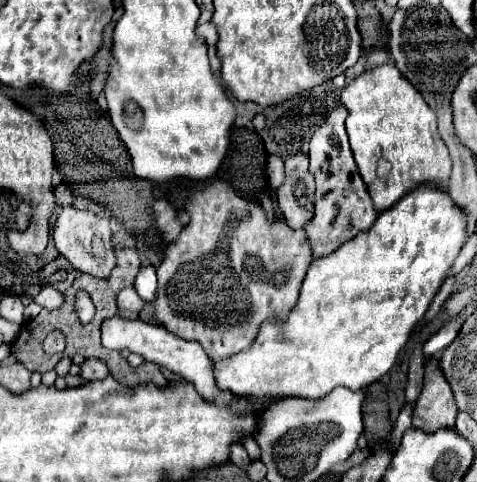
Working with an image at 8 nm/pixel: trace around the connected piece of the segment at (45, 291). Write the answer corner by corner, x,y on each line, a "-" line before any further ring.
52,286
42,288
42,290
34,296
34,302
36,302
38,306
42,306
42,308
48,308
48,310
52,310
52,308
60,306
60,304
62,304
62,300
64,300
64,294
62,294
62,292
58,292
58,290
54,290

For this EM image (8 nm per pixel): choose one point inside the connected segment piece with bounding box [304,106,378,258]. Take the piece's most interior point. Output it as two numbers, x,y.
342,206

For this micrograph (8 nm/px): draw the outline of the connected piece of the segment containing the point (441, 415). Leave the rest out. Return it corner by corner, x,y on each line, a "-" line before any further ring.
432,358
424,370
424,388
414,404
412,426
424,432
436,432
444,426
454,426
458,406
448,380
440,370
440,362

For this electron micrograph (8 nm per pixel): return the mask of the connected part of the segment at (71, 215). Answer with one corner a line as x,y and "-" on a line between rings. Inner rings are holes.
74,206
62,208
60,216
54,224
54,232
52,232
56,250
80,272
88,272
94,276
108,276
114,262
114,246
112,246
112,230
110,230
110,220
96,216
90,210
80,210

